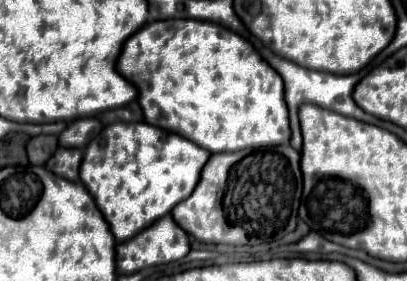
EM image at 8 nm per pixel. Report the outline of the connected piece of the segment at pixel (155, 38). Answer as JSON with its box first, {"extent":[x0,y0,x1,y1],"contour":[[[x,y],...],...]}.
{"extent":[118,20,290,152],"contour":[[[156,20],[124,44],[118,72],[138,88],[148,124],[180,134],[208,152],[266,148],[290,140],[282,78],[236,32],[204,20]]]}

